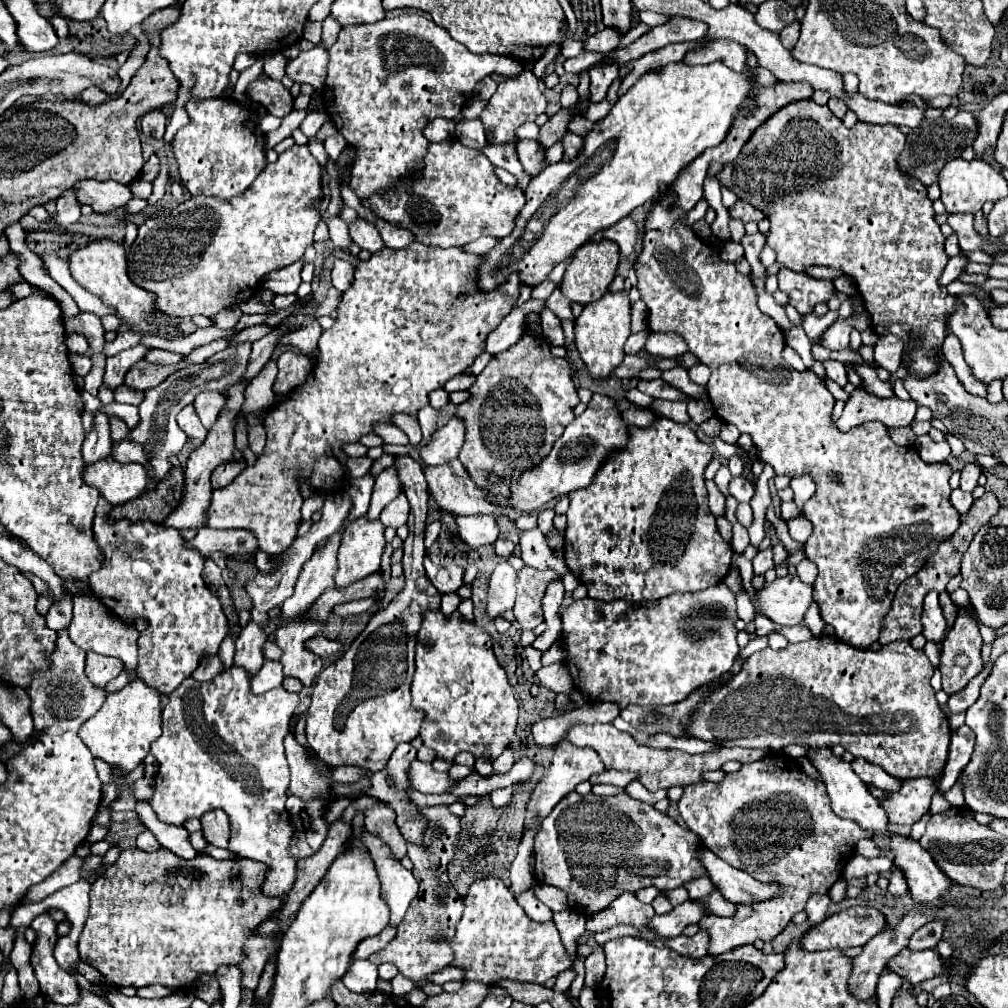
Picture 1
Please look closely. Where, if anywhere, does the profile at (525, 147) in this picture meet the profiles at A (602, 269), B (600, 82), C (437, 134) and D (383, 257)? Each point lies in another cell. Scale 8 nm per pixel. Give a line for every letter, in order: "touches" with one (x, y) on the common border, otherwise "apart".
A: apart
B: apart
C: apart
D: apart

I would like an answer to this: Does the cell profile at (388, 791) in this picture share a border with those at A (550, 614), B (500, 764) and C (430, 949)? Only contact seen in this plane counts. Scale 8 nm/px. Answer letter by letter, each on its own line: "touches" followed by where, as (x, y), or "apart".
A: apart
B: apart
C: touches (425, 830)

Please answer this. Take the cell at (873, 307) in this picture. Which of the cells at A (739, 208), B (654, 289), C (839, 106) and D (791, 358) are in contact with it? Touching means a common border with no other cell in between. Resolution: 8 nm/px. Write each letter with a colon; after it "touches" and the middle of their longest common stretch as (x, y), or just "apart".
A: touches (754, 206)
B: touches (762, 123)
C: touches (832, 113)
D: apart

